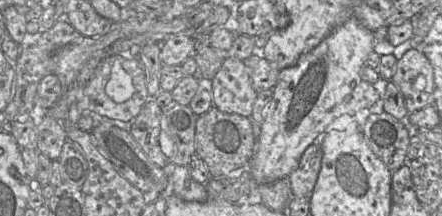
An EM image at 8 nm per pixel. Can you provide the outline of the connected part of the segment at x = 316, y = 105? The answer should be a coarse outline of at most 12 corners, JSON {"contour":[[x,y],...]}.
{"contour":[[351,17],[280,70],[248,170],[287,178],[343,115],[374,32]]}

